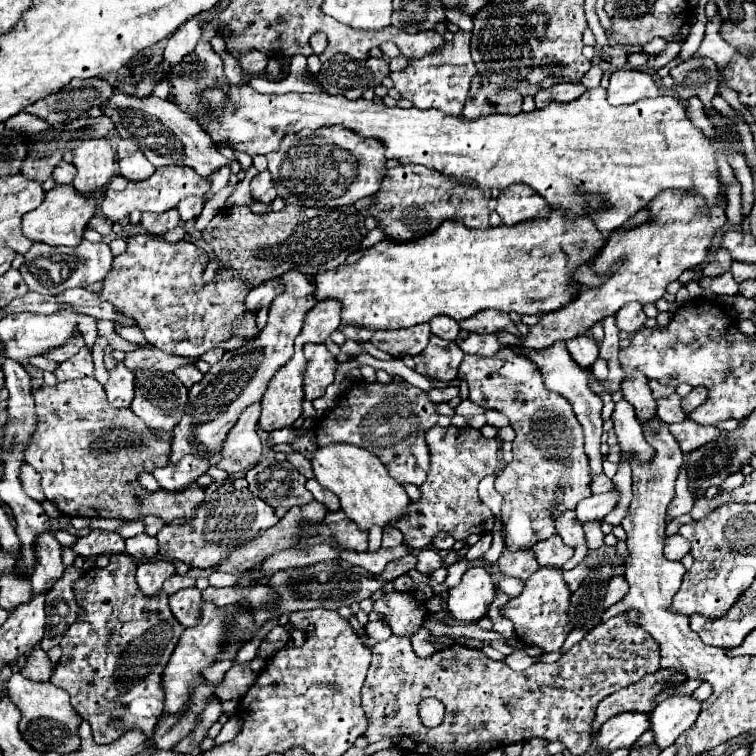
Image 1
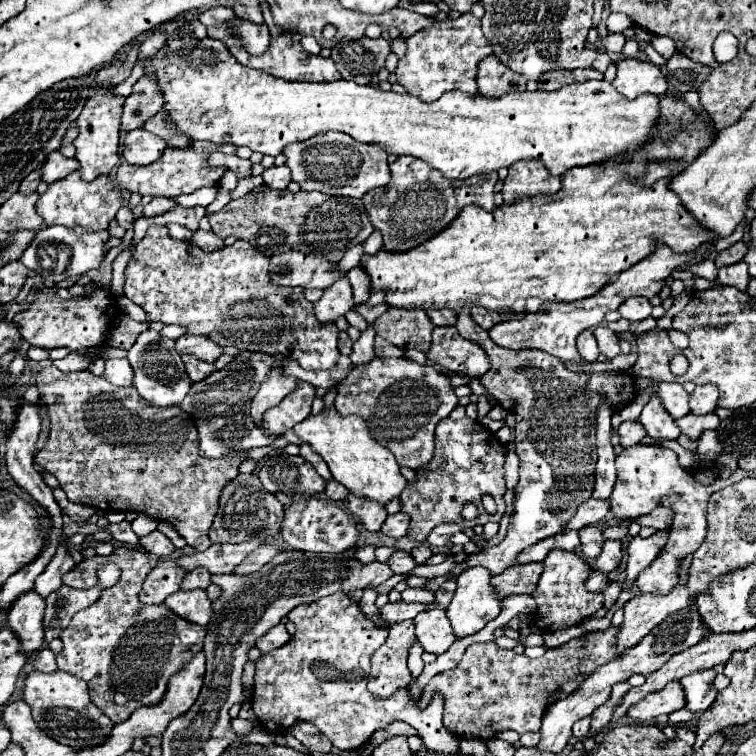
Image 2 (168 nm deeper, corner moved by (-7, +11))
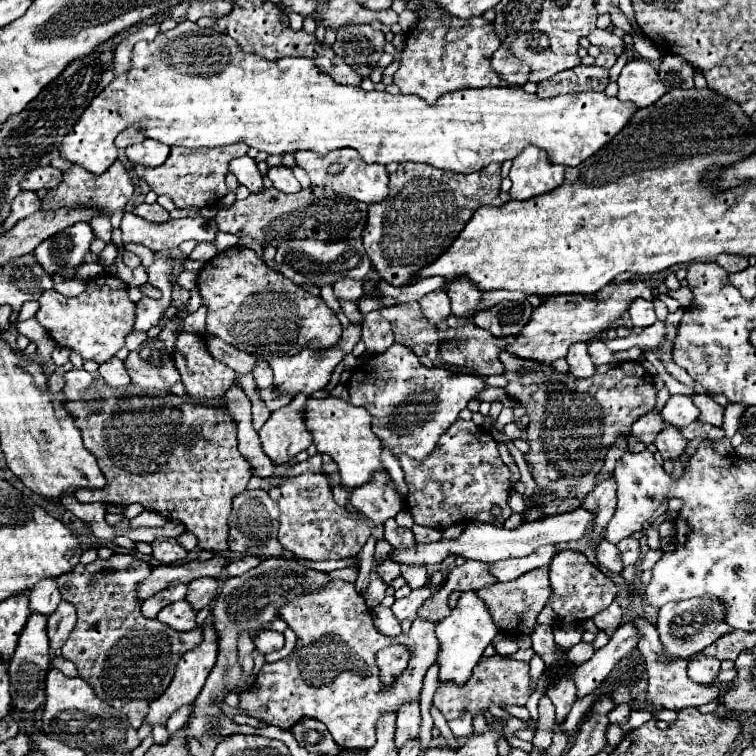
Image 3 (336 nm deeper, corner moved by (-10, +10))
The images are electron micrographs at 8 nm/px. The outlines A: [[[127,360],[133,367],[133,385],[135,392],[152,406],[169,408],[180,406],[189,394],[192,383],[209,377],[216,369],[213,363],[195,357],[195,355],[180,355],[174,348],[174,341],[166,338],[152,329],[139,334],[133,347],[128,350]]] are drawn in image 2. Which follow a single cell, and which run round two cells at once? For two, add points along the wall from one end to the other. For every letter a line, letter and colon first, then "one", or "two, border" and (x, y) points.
A: two, border (181, 355), (185, 373), (191, 383)

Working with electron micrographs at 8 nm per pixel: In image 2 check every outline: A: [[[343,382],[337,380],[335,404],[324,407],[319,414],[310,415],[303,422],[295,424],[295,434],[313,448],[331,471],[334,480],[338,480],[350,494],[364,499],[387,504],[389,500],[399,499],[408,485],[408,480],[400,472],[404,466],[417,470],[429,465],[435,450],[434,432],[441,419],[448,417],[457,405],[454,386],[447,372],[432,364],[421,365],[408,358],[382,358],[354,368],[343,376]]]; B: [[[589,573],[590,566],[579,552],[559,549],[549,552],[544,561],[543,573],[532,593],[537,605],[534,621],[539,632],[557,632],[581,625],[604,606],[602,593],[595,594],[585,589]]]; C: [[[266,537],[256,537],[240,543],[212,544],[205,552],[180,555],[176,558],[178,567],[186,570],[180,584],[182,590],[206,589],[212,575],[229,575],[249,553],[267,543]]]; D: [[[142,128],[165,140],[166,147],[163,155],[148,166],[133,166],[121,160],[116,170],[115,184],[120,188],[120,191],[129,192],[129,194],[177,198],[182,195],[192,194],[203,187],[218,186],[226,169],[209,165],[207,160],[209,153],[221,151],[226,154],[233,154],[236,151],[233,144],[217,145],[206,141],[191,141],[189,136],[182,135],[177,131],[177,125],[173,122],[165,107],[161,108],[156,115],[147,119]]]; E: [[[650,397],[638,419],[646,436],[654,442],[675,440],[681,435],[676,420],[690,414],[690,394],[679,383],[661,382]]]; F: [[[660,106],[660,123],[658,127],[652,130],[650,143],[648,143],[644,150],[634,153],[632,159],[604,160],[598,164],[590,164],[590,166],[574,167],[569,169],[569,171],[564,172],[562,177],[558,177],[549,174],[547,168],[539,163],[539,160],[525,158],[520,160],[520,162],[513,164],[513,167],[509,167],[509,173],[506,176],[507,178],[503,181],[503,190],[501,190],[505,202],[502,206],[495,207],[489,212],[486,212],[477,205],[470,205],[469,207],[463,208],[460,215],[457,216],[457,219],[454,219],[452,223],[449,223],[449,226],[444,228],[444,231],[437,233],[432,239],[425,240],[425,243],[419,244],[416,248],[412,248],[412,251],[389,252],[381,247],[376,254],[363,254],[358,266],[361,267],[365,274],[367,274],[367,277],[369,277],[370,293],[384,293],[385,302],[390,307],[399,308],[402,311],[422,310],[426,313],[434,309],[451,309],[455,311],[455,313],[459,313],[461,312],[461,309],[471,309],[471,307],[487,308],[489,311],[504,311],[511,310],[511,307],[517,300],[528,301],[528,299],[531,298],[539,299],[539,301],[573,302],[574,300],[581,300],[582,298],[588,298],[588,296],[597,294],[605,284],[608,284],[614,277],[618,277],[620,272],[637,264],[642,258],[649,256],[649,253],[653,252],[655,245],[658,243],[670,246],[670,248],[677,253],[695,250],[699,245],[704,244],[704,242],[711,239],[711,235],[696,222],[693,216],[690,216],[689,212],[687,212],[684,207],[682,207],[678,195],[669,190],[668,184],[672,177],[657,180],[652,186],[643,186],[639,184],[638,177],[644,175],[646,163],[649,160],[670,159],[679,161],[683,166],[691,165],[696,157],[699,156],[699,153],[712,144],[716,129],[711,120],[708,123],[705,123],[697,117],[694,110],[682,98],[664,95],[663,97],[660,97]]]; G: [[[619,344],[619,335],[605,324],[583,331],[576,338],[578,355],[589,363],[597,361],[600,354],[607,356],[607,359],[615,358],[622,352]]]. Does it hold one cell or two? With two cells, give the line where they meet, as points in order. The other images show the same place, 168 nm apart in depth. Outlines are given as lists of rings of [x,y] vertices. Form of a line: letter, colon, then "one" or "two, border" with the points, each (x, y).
A: two, border (334, 406), (341, 415), (358, 415), (366, 424), (370, 434), (392, 453), (400, 466)
B: one
C: two, border (186, 572), (195, 567), (202, 566), (211, 575)
D: two, border (192, 141), (188, 148), (166, 147)
E: two, border (657, 391), (662, 406), (675, 420)
F: two, border (562, 177), (560, 187), (554, 193), (522, 195), (510, 203), (505, 203)
G: two, border (592, 329), (597, 350), (600, 353)

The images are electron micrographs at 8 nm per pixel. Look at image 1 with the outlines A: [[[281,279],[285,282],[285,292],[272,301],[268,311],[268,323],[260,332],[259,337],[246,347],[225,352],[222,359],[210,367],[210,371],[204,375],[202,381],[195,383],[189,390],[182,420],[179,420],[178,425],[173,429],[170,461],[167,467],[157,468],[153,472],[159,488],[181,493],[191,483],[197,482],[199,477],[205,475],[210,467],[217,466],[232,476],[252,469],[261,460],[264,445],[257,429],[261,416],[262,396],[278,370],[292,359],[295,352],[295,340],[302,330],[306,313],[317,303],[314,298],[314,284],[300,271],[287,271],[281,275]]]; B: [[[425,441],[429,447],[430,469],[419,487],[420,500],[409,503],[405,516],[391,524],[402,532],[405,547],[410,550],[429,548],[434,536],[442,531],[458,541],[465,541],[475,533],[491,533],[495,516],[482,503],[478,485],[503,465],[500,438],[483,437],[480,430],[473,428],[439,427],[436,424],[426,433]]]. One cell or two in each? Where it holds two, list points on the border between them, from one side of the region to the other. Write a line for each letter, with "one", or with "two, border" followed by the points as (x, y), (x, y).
A: two, border (260, 402), (253, 402), (238, 416), (225, 436), (221, 446), (222, 455), (217, 465)
B: one

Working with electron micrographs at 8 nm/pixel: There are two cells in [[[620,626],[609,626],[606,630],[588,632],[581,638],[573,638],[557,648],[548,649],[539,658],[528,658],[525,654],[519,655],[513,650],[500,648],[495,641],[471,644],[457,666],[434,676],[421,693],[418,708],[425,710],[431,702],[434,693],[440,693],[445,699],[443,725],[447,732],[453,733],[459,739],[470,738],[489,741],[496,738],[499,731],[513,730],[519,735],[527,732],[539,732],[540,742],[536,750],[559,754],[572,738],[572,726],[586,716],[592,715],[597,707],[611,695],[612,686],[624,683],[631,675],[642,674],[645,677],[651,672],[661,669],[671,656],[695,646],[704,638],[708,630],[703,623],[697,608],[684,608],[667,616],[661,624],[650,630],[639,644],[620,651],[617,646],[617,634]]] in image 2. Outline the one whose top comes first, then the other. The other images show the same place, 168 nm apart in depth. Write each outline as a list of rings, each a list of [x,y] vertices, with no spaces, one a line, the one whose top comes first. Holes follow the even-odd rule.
[[[684,608],[683,611],[667,616],[661,624],[650,630],[639,644],[625,649],[622,651],[621,657],[617,657],[616,660],[610,661],[608,664],[597,668],[595,672],[590,673],[575,692],[569,693],[569,696],[563,700],[558,700],[556,704],[549,705],[544,716],[542,716],[542,726],[539,730],[541,741],[537,744],[536,750],[559,754],[572,738],[571,727],[573,724],[577,720],[592,715],[597,707],[601,707],[611,695],[613,685],[624,683],[631,675],[642,674],[646,677],[651,672],[661,669],[671,656],[698,644],[704,638],[704,633],[707,630],[708,627],[703,623],[697,608]]]
[[[609,626],[606,630],[588,632],[581,638],[573,638],[557,648],[548,649],[539,658],[528,658],[525,654],[519,655],[513,650],[500,648],[495,641],[471,644],[457,666],[434,676],[421,693],[418,708],[425,710],[431,702],[434,693],[440,693],[445,699],[443,725],[447,732],[453,733],[459,739],[470,738],[489,741],[496,738],[499,731],[513,730],[519,735],[527,732],[539,732],[542,726],[542,716],[550,704],[563,700],[569,693],[575,692],[582,681],[590,673],[595,672],[608,662],[621,657],[622,651],[617,646],[617,634],[620,626]]]

